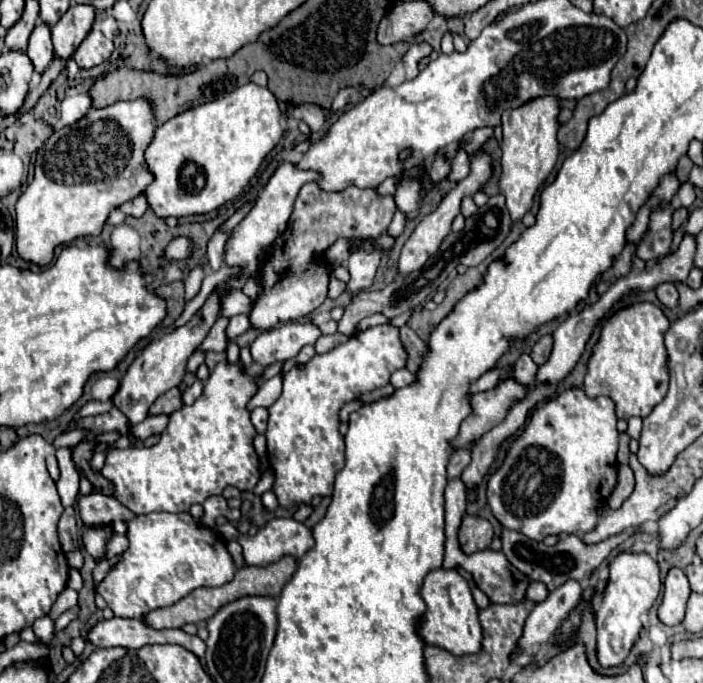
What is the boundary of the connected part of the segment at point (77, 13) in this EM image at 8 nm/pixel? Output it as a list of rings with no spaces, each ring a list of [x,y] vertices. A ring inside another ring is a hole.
[[[71,4],[65,16],[61,16],[61,20],[55,26],[51,26],[55,56],[63,60],[71,58],[71,54],[89,34],[93,20],[95,8],[89,8],[89,4]]]

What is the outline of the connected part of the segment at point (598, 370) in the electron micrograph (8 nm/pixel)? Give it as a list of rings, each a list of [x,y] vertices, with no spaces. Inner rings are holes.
[[[637,302],[637,304],[623,306],[623,308],[617,308],[615,312],[611,312],[611,316],[603,322],[599,340],[595,342],[591,358],[587,362],[585,394],[589,398],[601,396],[601,394],[609,396],[617,406],[619,418],[647,416],[665,398],[665,392],[669,388],[669,366],[667,366],[667,352],[665,352],[665,344],[663,344],[663,336],[665,336],[669,324],[671,322],[663,314],[663,310],[651,302]]]

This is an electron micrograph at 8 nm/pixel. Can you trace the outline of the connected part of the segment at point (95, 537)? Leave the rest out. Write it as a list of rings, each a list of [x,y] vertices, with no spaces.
[[[99,526],[99,528],[85,528],[85,536],[83,536],[83,542],[85,542],[85,548],[87,552],[99,560],[103,556],[103,548],[105,548],[105,542],[107,542],[107,536],[109,536],[109,526]]]

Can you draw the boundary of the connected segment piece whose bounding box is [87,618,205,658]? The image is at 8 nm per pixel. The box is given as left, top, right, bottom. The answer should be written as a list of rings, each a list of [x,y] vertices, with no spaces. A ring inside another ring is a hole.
[[[127,618],[97,622],[89,630],[87,642],[97,648],[143,648],[147,644],[179,644],[199,658],[203,658],[205,654],[205,642],[199,636],[189,636],[183,630],[153,630],[143,620]]]

